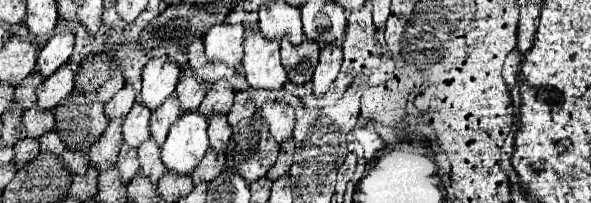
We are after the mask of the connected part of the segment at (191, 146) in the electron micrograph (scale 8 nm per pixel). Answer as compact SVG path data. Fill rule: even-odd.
M184 111L178 115L178 119L170 125L170 133L166 143L162 145L162 161L168 169L174 169L176 173L192 173L194 167L200 163L208 149L208 119L200 111Z

